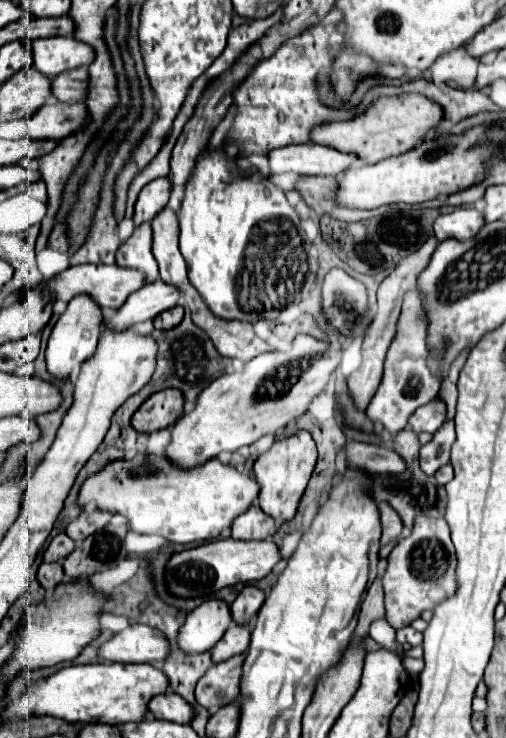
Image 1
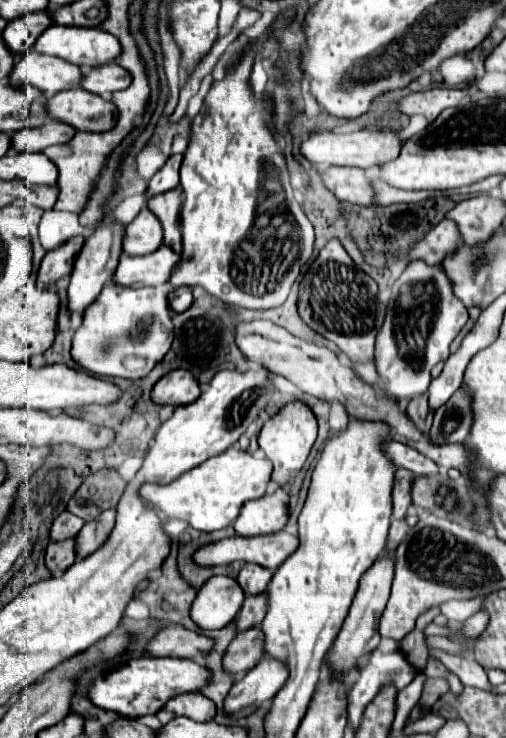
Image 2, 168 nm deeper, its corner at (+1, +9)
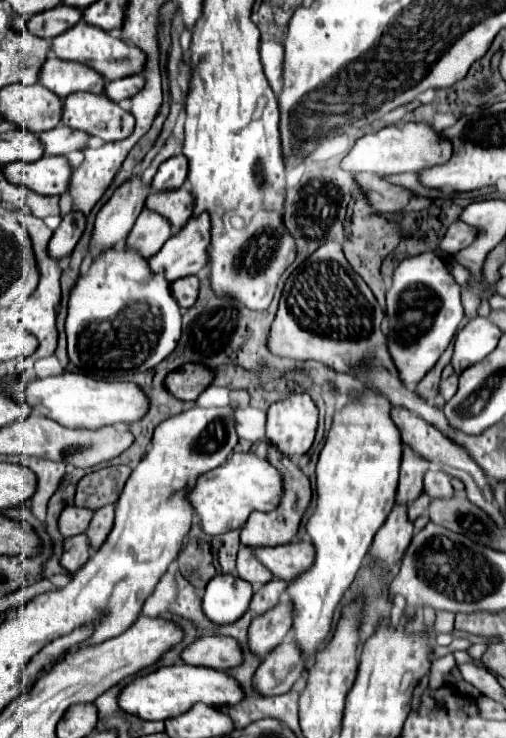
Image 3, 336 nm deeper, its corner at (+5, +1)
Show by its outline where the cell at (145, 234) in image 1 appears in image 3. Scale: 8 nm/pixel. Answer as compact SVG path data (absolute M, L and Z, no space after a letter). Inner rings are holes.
M144 209L136 219L136 225L130 231L126 243L138 249L140 255L152 257L170 239L170 235L172 235L172 225L162 215Z

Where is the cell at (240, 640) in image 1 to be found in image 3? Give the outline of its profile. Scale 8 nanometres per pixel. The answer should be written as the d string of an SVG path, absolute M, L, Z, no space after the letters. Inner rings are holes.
M272 579L272 581L264 583L264 587L258 587L252 597L252 603L250 603L250 613L262 615L268 609L276 607L282 593L284 593L284 587L288 587L288 581L282 581L282 579L278 579L278 581Z

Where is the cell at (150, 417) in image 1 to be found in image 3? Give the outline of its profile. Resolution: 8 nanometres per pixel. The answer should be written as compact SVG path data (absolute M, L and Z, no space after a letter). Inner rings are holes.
M186 363L168 375L166 387L176 399L192 403L212 383L212 379L214 371L210 367L204 367L202 363Z

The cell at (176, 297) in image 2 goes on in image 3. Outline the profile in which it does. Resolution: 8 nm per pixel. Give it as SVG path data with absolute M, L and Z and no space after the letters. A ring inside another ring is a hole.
M192 275L188 279L178 279L176 283L172 283L172 293L180 307L184 307L184 309L192 307L198 297L198 277Z

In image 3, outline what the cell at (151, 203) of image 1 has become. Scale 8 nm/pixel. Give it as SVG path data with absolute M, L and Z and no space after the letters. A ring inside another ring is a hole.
M176 155L170 157L168 161L164 161L152 181L152 189L162 191L162 189L176 189L182 187L182 183L186 181L188 175L188 159L184 159L184 155Z

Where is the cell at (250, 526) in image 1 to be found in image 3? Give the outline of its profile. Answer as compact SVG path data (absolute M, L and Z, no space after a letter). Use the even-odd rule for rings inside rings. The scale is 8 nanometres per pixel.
M268 445L268 461L280 471L280 473L290 473L290 487L286 485L286 493L284 499L280 501L280 505L270 511L270 513L252 513L248 523L242 529L242 545L250 545L250 547L262 547L262 545L284 545L290 543L292 537L298 533L300 529L300 521L310 505L312 499L312 489L310 489L310 479L308 475L302 473L302 469L298 469L298 465L292 459L284 459L284 455L280 455L276 451L276 447Z

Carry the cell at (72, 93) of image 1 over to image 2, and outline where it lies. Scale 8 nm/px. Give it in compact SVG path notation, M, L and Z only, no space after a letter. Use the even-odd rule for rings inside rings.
M106 63L106 65L86 69L82 75L80 87L90 93L96 93L108 101L114 91L126 89L130 85L130 81L132 79L130 79L128 71L124 71L120 65Z

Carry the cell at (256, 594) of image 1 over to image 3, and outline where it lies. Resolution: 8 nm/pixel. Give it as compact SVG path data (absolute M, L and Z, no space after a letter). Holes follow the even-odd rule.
M240 547L238 561L236 561L236 569L238 569L238 575L242 579L250 581L252 585L268 583L272 579L272 573L256 559L252 547Z

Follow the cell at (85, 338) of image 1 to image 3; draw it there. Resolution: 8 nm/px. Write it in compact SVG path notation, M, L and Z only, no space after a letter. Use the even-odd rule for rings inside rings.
M132 175L114 191L114 195L106 201L106 205L100 209L96 217L94 237L90 245L92 257L108 247L126 241L130 229L134 227L136 217L144 209L148 189L150 185L142 177Z

